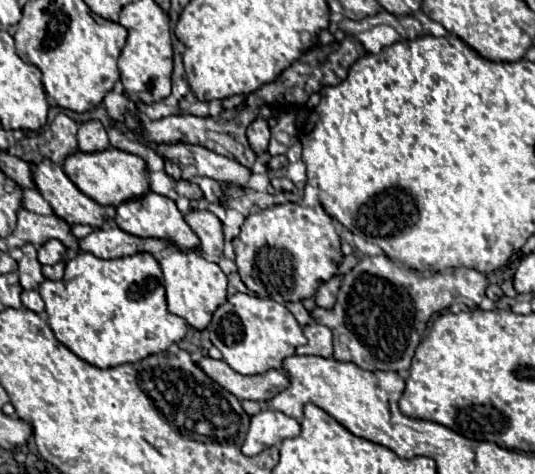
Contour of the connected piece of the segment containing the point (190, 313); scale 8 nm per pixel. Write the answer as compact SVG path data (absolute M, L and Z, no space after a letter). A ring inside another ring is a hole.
M172 250L160 260L164 272L164 286L168 298L168 310L182 316L190 326L204 330L212 318L212 312L226 302L226 274L218 264L208 262L194 250Z

